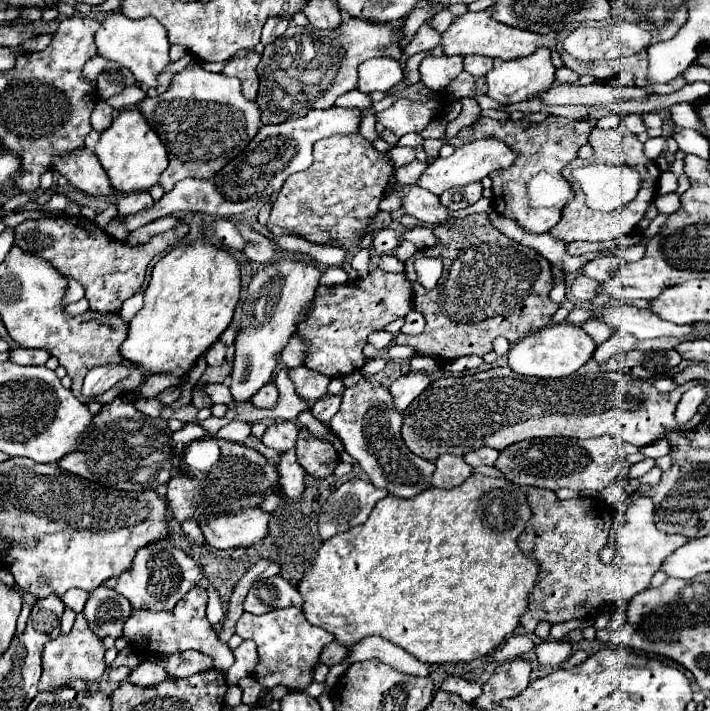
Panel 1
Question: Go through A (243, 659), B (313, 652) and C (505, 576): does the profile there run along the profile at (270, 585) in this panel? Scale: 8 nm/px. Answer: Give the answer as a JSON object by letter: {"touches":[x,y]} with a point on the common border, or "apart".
{"A":"apart","B":{"touches":[272,610]},"C":{"touches":[299,593]}}

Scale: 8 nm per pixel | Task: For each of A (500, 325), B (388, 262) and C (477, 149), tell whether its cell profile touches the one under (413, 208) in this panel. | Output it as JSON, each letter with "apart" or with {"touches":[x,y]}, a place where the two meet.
{"A":{"touches":[441,223]},"B":"apart","C":{"touches":[428,190]}}

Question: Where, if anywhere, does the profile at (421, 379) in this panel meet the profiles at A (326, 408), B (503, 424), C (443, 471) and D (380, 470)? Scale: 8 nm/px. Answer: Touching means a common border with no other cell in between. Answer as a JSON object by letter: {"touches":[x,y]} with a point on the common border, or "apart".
{"A":"apart","B":{"touches":[417,396]},"C":"apart","D":{"touches":[393,401]}}

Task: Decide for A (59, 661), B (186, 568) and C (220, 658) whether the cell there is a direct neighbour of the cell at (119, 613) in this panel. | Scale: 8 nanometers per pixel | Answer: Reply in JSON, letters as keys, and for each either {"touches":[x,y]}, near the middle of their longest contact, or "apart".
{"A":{"touches":[89,628]},"B":{"touches":[125,597]},"C":{"touches":[125,622]}}

